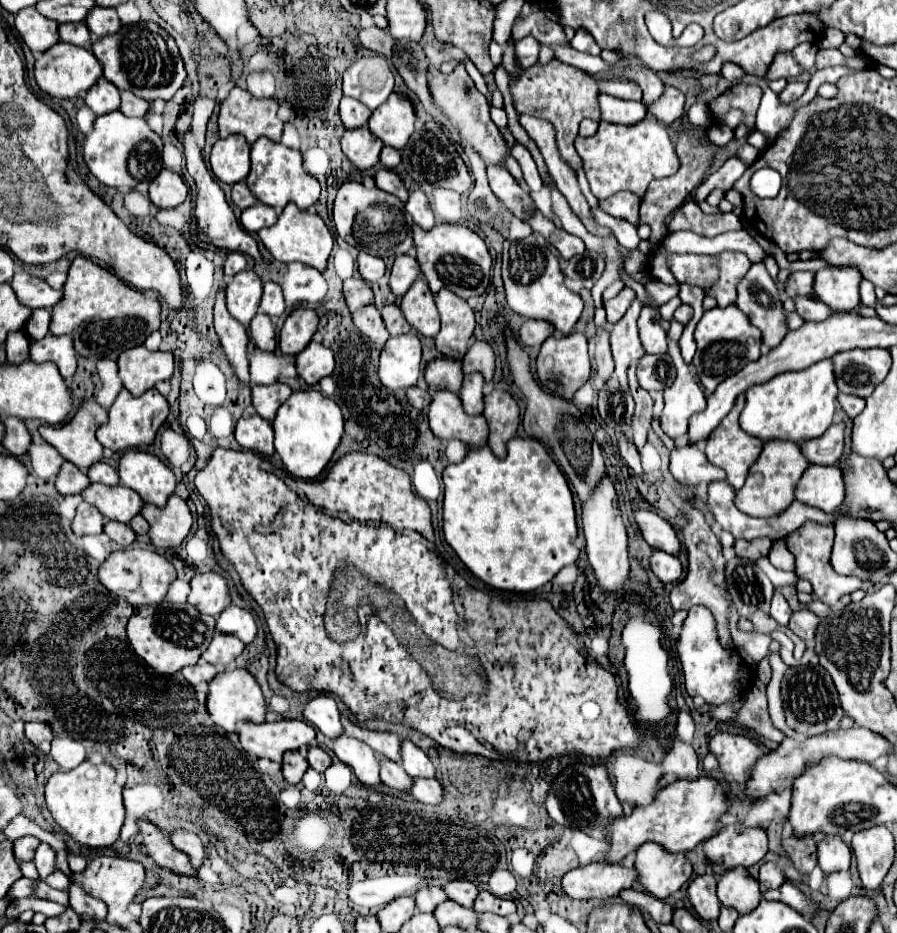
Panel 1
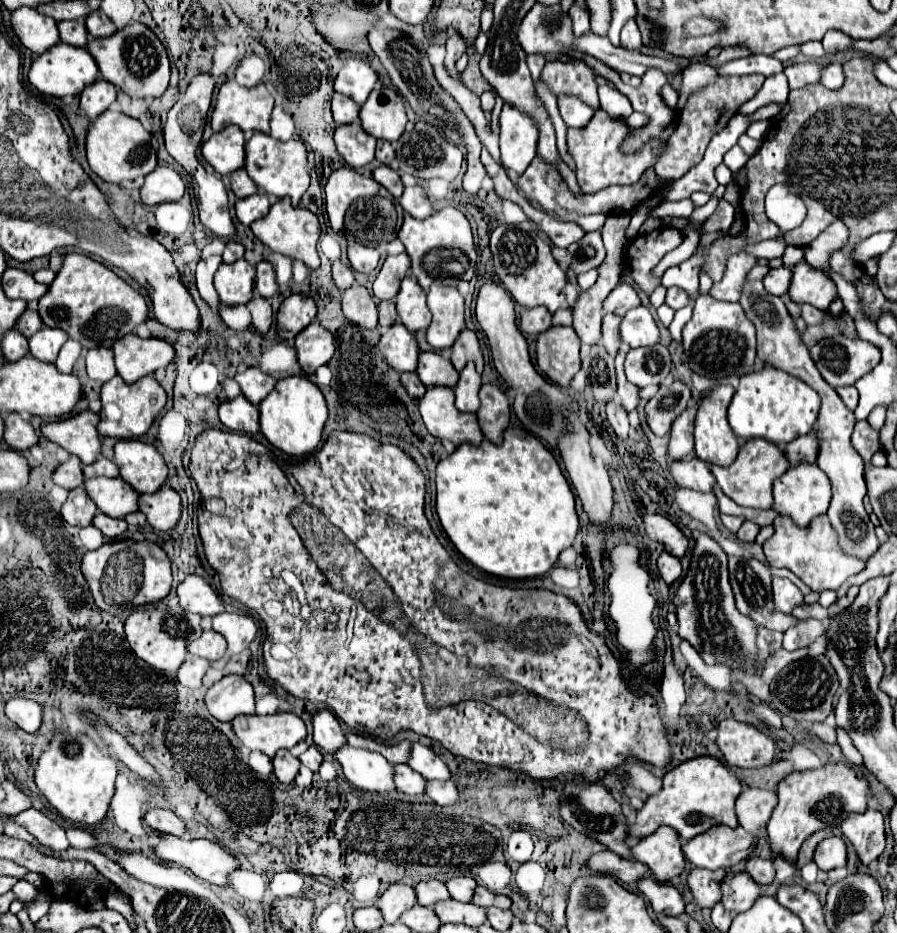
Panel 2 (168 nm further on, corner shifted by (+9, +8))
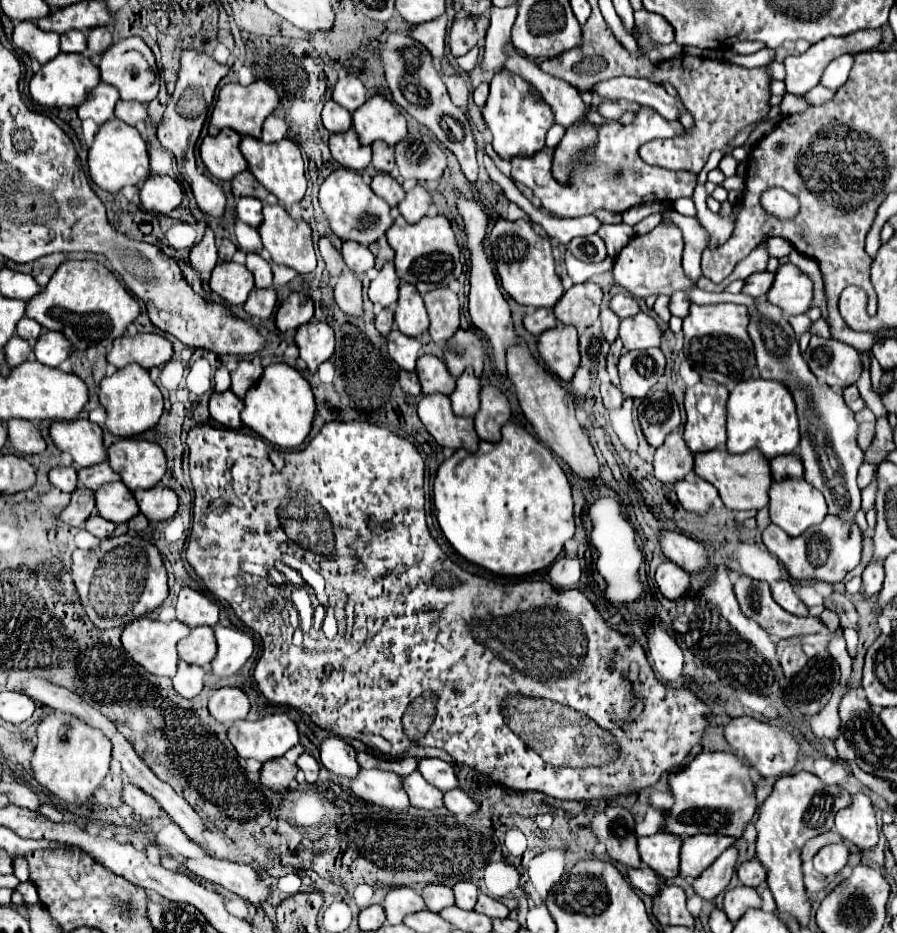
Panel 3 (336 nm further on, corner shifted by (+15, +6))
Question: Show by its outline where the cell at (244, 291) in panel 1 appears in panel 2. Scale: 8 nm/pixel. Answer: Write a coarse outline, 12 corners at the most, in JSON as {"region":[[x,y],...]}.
{"region":[[243,258],[221,264],[215,288],[223,304],[247,304],[255,268]]}

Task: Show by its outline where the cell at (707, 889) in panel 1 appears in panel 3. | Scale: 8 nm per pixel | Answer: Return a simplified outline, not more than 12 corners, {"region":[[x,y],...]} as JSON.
{"region":[[727,848],[699,878],[695,892],[717,898],[735,870],[737,848]]}

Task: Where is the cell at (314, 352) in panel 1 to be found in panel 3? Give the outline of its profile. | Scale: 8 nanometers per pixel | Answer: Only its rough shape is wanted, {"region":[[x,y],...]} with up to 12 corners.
{"region":[[311,320],[297,330],[295,344],[313,374],[335,350],[327,322]]}

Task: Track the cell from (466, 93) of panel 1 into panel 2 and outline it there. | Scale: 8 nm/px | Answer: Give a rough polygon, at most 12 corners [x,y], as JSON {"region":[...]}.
{"region":[[461,36],[447,42],[447,66],[449,76],[461,82],[455,62],[465,50],[467,42]]}

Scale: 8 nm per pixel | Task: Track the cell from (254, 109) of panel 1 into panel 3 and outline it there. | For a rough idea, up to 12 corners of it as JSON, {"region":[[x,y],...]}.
{"region":[[263,80],[219,90],[209,134],[261,138],[279,94]]}

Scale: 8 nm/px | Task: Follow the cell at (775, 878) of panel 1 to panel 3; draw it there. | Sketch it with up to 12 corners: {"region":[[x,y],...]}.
{"region":[[759,860],[743,862],[737,870],[745,886],[759,888],[767,870]]}

